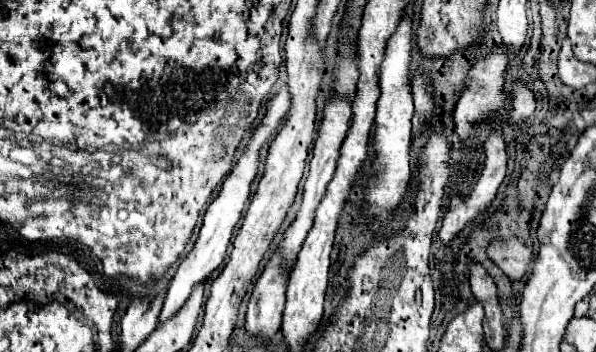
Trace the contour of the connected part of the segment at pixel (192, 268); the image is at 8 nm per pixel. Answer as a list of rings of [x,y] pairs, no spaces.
[[[287,86],[281,88],[281,92],[269,100],[267,104],[267,116],[263,120],[263,124],[253,132],[253,138],[249,140],[247,144],[247,152],[239,158],[237,166],[231,170],[231,174],[225,178],[223,186],[221,186],[221,192],[219,196],[209,204],[205,216],[203,216],[203,226],[201,226],[201,232],[199,232],[199,238],[193,246],[193,250],[189,252],[189,256],[179,264],[171,284],[169,284],[169,290],[167,290],[167,296],[165,296],[165,302],[163,302],[163,310],[161,310],[161,316],[159,316],[159,322],[167,322],[167,318],[173,318],[179,308],[183,308],[183,302],[187,302],[187,296],[191,296],[191,290],[195,290],[195,286],[199,286],[199,282],[205,282],[207,278],[211,278],[211,274],[221,266],[223,258],[225,258],[225,252],[227,252],[227,246],[229,246],[229,240],[233,236],[233,228],[237,226],[239,218],[241,218],[241,212],[249,200],[249,192],[251,192],[251,182],[253,178],[257,176],[257,168],[259,168],[259,154],[261,154],[261,146],[273,136],[273,132],[277,132],[277,128],[281,126],[285,114],[289,110],[289,92],[287,92]]]

